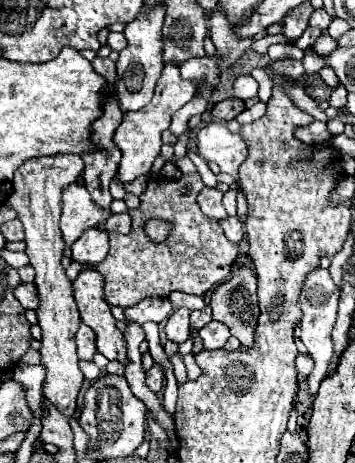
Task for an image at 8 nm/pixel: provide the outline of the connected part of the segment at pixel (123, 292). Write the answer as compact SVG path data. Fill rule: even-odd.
M184 174L180 180L154 178L146 192L140 194L140 206L130 210L132 232L126 236L108 232L110 252L106 260L94 266L94 270L104 276L104 300L110 306L130 308L146 296L166 298L172 292L204 296L230 278L232 266L240 258L240 248L224 236L218 220L202 214L196 202L202 188L204 184L198 174ZM184 186L190 186L188 196L182 194ZM154 216L174 222L168 240L162 244L150 242L144 234L144 222Z

